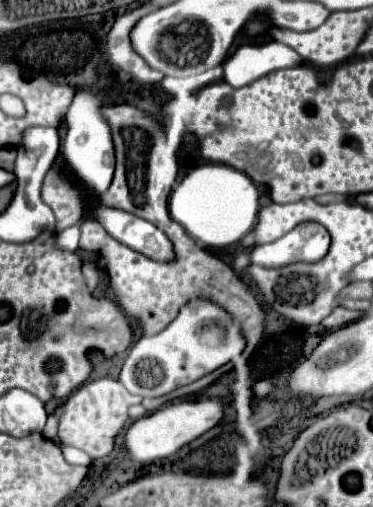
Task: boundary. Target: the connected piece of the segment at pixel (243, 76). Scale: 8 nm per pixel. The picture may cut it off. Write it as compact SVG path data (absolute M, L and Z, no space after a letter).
M271 40L265 44L245 44L235 48L235 52L225 60L223 70L225 82L233 88L241 88L273 70L295 68L299 64L303 64L303 60L295 50Z

